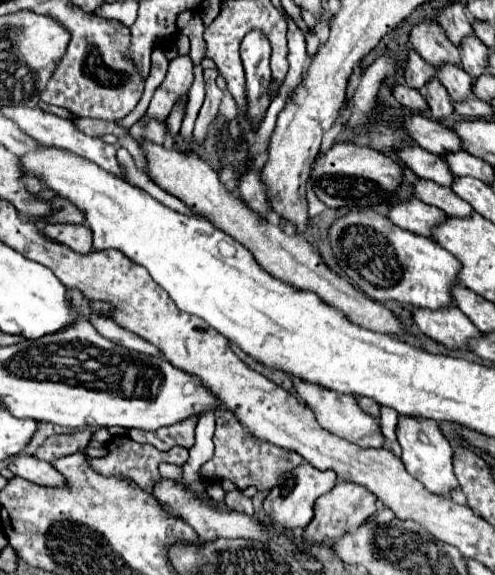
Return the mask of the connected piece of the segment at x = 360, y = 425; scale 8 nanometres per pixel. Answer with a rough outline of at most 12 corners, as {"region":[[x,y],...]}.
{"region":[[291,377],[321,427],[381,447],[379,421],[351,395]]}

